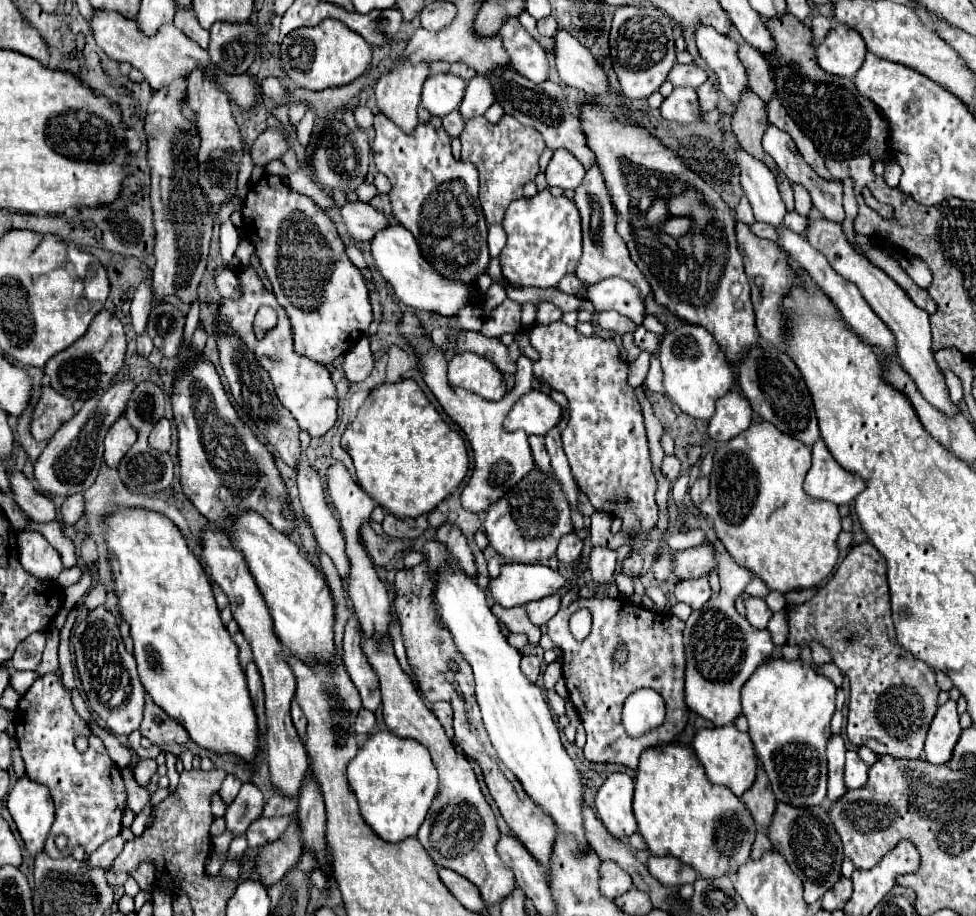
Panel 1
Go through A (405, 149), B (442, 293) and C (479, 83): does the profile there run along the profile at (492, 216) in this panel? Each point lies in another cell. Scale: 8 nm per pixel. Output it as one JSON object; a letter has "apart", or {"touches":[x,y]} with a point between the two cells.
{"A":{"touches":[478,188]},"B":"apart","C":{"touches":[474,117]}}

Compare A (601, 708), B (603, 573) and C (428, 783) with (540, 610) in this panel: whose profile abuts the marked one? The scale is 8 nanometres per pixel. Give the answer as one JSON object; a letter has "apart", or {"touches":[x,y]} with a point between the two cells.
{"A":{"touches":[553,616]},"B":"apart","C":"apart"}

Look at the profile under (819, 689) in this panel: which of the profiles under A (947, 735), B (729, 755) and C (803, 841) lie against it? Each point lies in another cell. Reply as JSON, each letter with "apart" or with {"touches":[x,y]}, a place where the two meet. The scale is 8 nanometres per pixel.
{"A":"apart","B":{"touches":[752,744]},"C":{"touches":[797,806]}}

